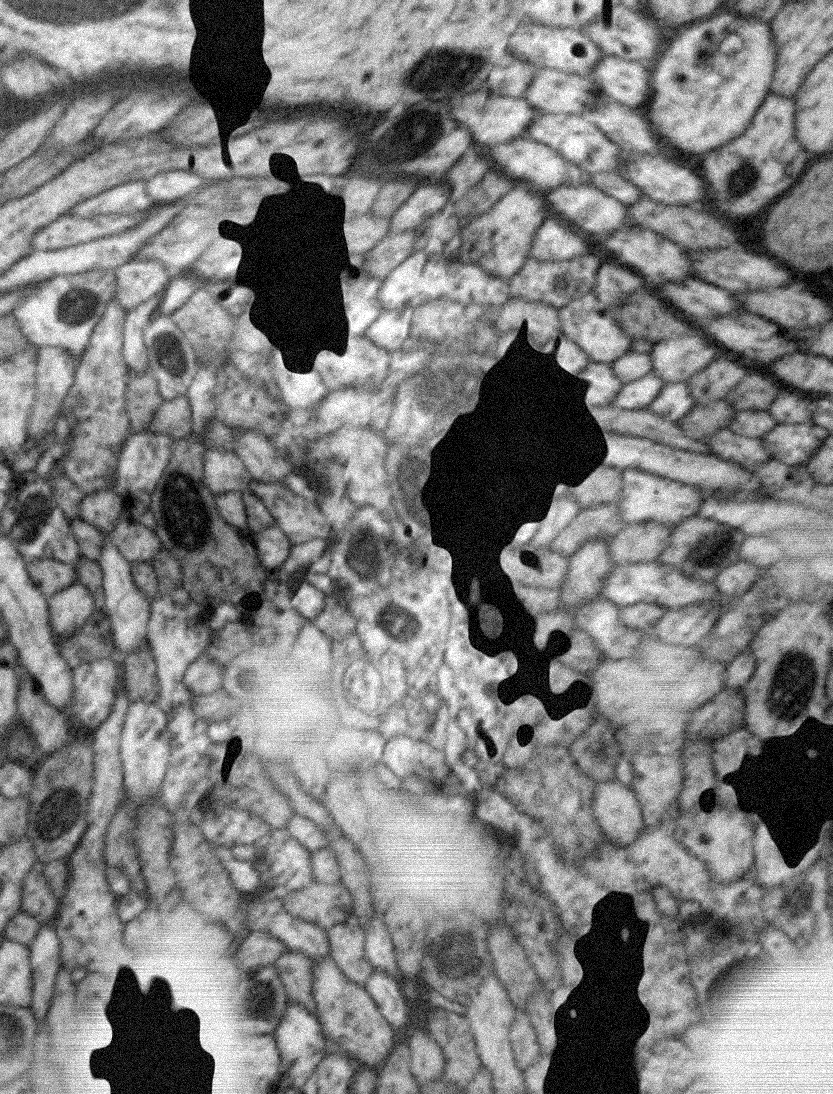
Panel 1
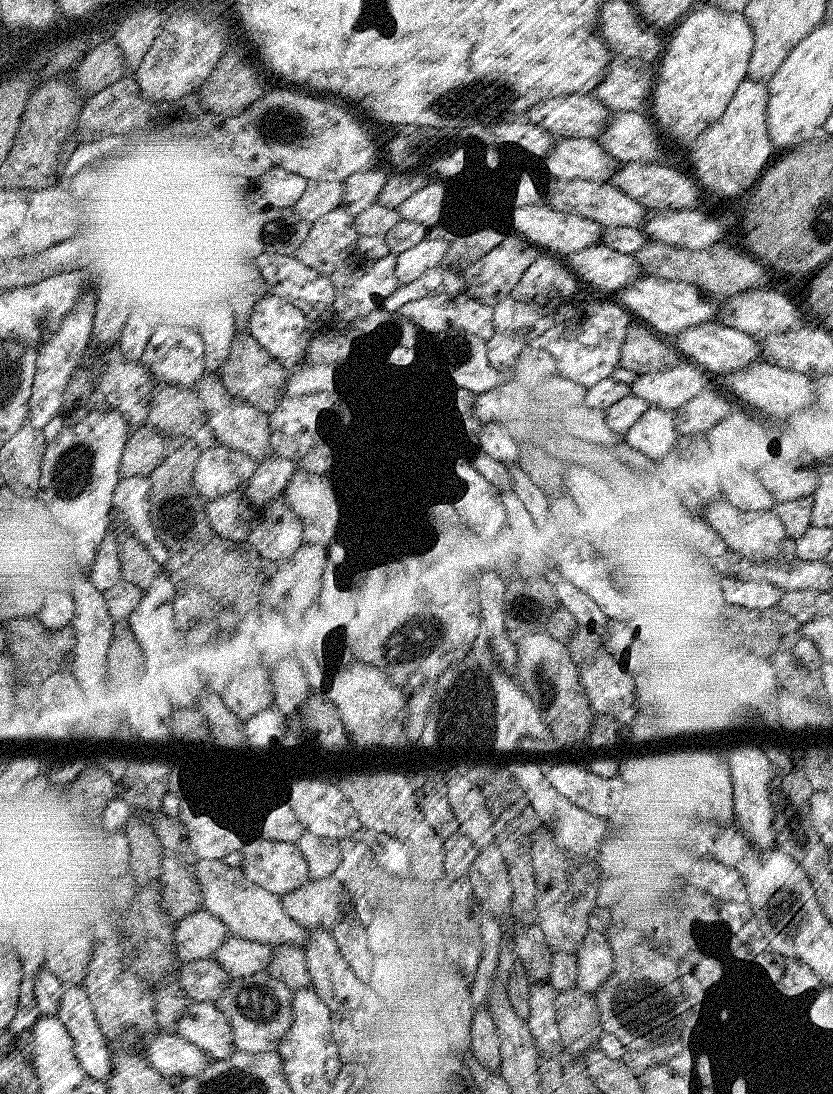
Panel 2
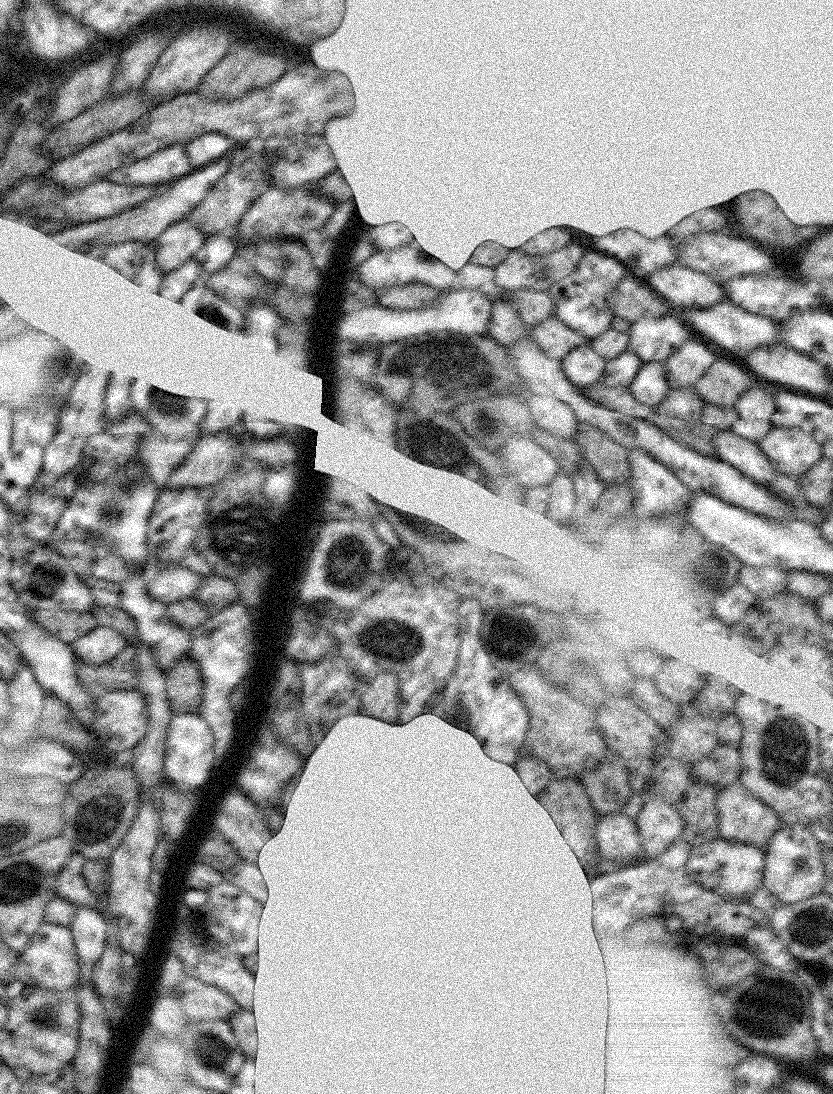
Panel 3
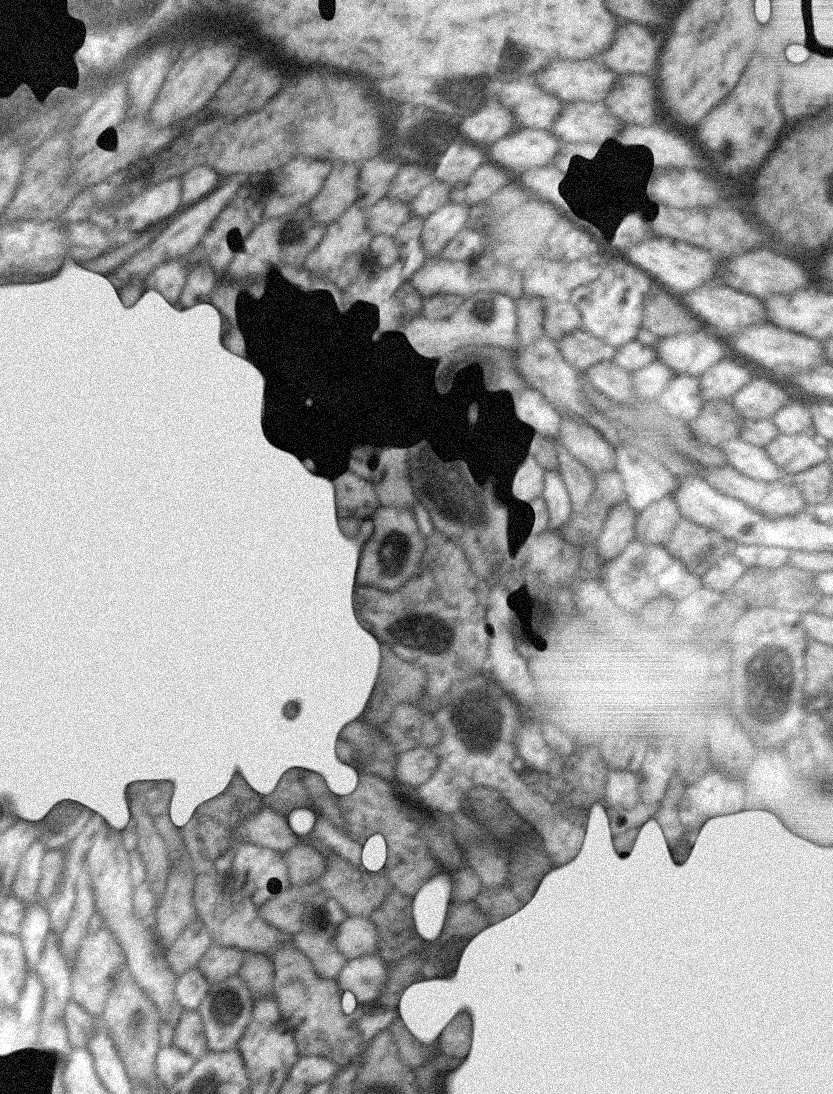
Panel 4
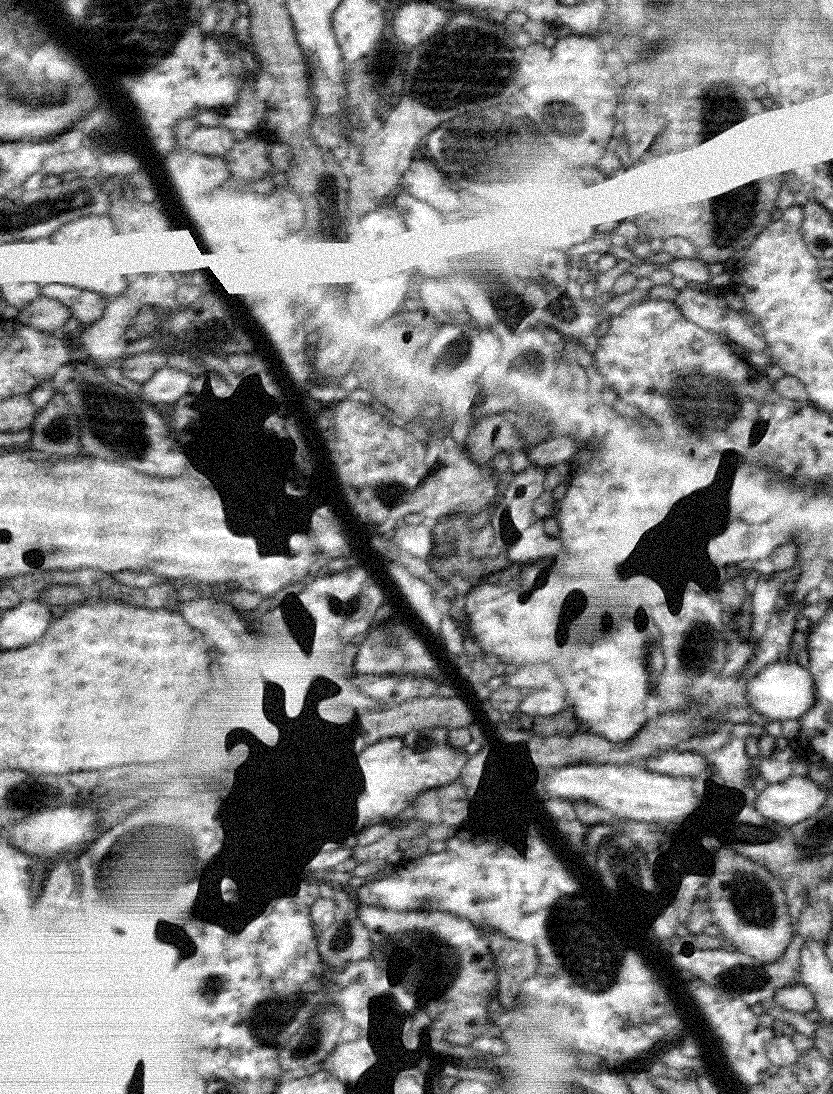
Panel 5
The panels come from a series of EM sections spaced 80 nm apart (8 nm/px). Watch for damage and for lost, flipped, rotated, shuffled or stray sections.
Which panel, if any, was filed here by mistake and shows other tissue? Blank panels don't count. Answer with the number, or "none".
5

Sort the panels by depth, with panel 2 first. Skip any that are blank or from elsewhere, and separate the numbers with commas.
2, 4, 3, 1

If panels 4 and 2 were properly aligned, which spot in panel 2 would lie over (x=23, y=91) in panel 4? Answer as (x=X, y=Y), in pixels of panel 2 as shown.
(x=6, y=52)

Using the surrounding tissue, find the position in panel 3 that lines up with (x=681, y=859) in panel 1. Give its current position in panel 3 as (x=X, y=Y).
(x=695, y=893)

